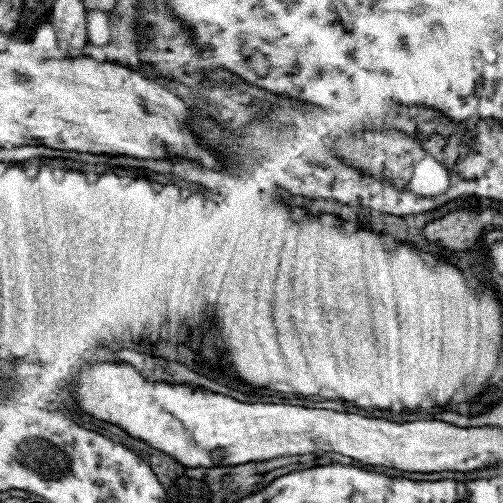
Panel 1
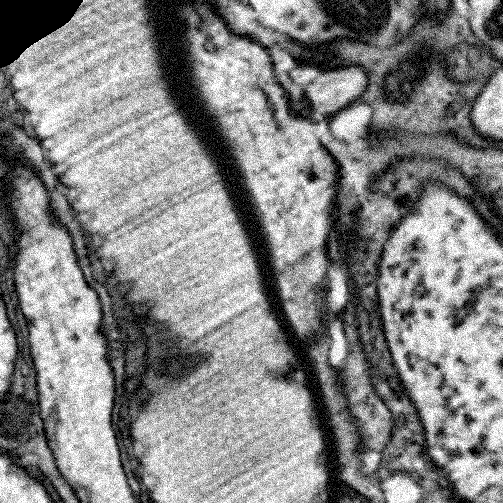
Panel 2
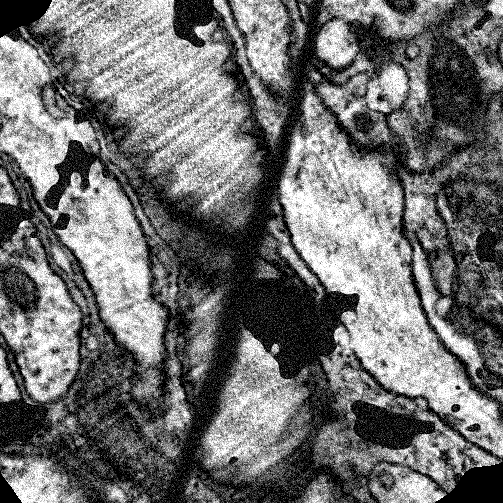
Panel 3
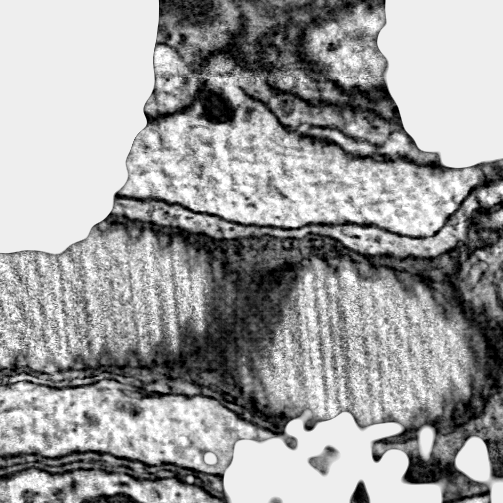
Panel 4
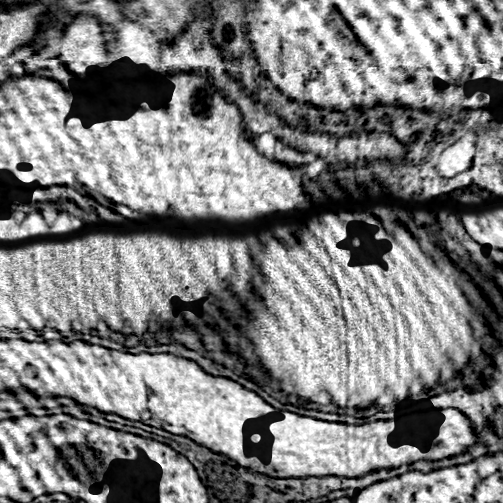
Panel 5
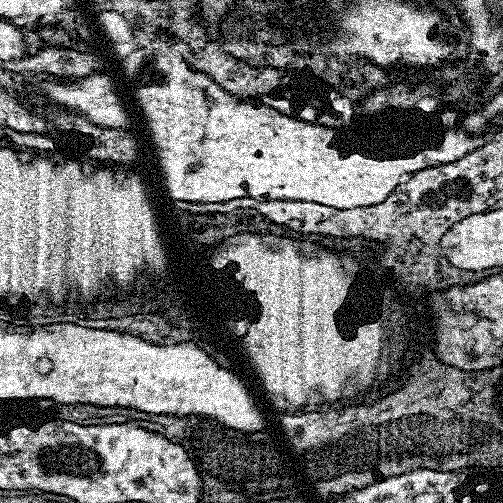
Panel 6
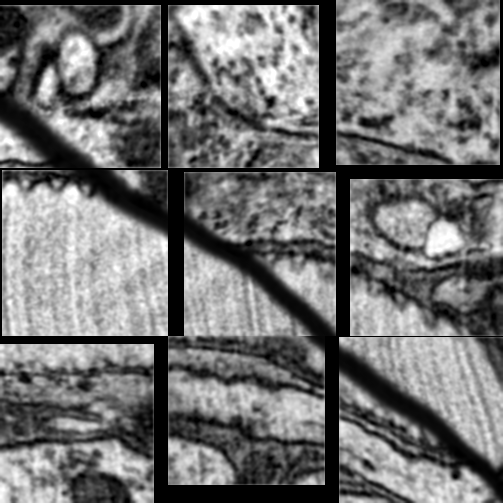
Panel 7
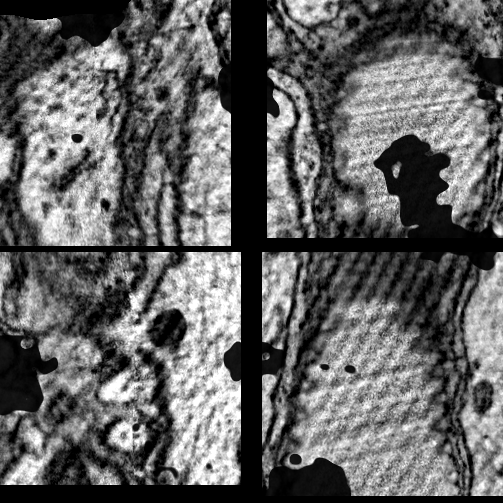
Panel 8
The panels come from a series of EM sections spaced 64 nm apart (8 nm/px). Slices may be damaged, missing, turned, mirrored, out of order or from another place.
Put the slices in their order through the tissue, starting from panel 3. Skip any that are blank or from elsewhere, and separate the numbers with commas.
3, 6, 4, 8, 5, 2, 1, 7

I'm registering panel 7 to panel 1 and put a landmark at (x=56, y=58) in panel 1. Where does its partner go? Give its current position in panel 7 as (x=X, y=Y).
(x=56, y=120)

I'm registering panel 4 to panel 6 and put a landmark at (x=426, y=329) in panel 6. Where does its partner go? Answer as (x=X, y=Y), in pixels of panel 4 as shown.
(x=490, y=352)

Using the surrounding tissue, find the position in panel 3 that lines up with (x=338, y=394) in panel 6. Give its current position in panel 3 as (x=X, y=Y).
(x=202, y=468)

